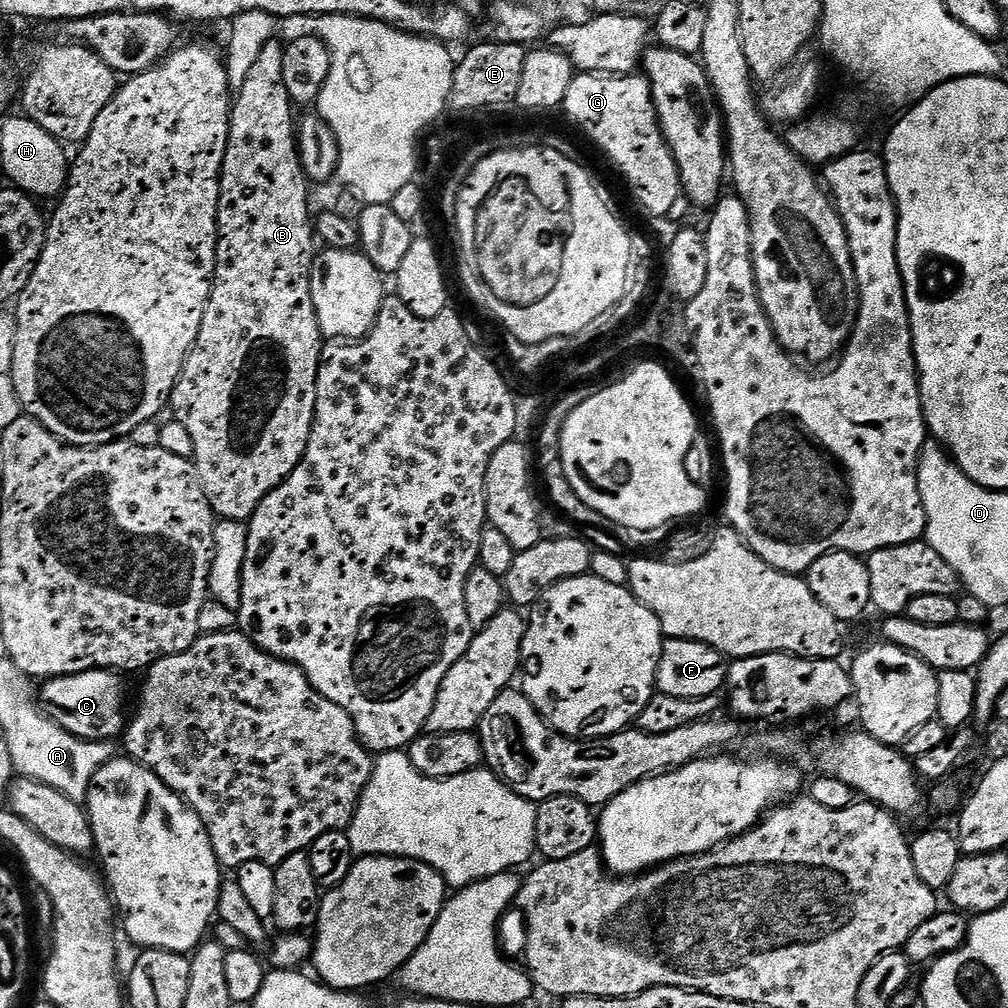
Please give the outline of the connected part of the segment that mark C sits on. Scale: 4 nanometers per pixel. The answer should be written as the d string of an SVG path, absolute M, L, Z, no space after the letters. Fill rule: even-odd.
M102 668L73 676L56 676L39 685L38 700L45 716L77 738L112 742L126 728L124 684L120 680L123 679L117 673Z

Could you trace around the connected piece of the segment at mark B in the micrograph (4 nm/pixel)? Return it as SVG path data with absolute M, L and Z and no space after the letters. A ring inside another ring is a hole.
M261 43L258 59L250 74L246 74L246 82L235 89L234 99L228 114L228 145L220 171L220 201L218 202L218 218L216 227L216 274L212 278L212 293L206 306L206 314L202 314L202 326L198 330L198 338L188 351L184 369L176 379L172 391L170 410L176 420L186 426L190 438L194 442L192 460L196 465L200 481L204 487L206 498L210 502L213 513L220 520L249 521L258 510L262 498L270 494L298 466L298 462L306 454L306 446L310 442L310 430L316 413L316 387L318 386L318 370L320 369L320 349L322 337L318 318L312 301L310 278L312 277L312 261L318 244L314 239L314 220L308 217L308 188L310 181L304 174L298 147L298 124L292 121L294 102L290 98L290 90L286 90L286 82L282 78L282 58L285 45Z

